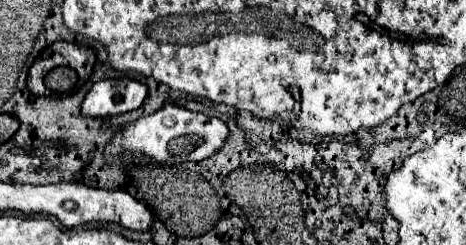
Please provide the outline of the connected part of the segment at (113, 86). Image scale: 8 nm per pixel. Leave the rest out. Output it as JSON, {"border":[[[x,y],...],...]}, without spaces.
{"border":[[[130,78],[96,82],[82,102],[82,116],[116,116],[142,106],[148,88]]]}

